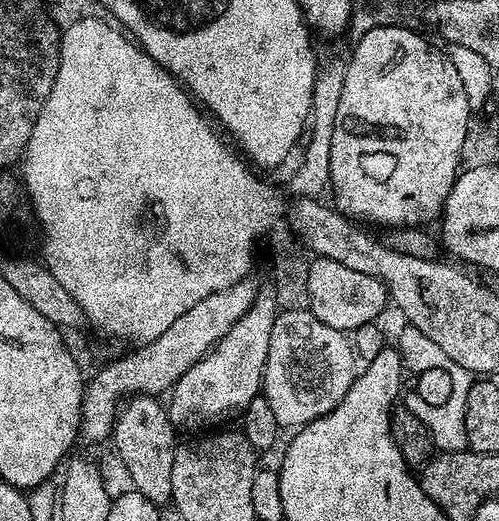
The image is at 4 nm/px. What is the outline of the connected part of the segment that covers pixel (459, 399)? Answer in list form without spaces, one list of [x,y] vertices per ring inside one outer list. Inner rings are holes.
[[[404,325],[403,330],[397,336],[395,347],[401,355],[401,362],[410,373],[416,374],[423,370],[447,370],[451,374],[451,398],[443,402],[443,406],[427,406],[427,402],[413,398],[408,401],[407,407],[413,411],[415,418],[422,420],[433,439],[433,447],[437,450],[465,450],[468,449],[467,430],[465,429],[465,403],[469,387],[472,386],[474,377],[469,371],[459,366],[458,362],[452,361],[446,351],[436,342],[411,325]]]

